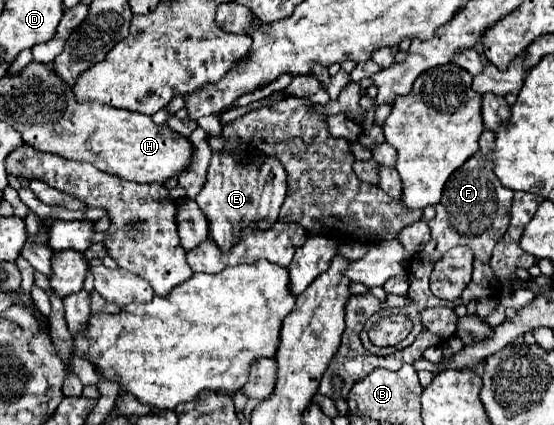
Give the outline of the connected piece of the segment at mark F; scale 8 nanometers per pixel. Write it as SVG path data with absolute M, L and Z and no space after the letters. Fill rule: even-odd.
M484 131L480 137L480 151L470 157L470 161L466 161L466 165L458 167L448 183L446 189L442 193L442 199L438 205L434 205L436 209L436 217L430 219L430 231L432 231L432 239L426 243L424 251L420 251L418 255L412 257L412 263L408 267L408 275L410 275L410 289L408 289L408 297L412 297L412 303L404 309L392 309L388 313L394 315L404 315L410 321L418 323L418 311L422 307L436 307L442 305L442 299L434 297L428 289L428 277L432 273L434 263L452 247L456 245L468 245L474 251L474 273L472 273L472 281L466 285L466 289L462 291L462 295L454 301L444 303L446 307L458 307L458 305L466 305L470 299L482 299L482 297L494 297L498 295L498 281L494 279L494 273L488 265L490 255L494 245L502 239L502 235L508 229L508 219L510 219L510 205L512 205L512 197L514 191L510 191L508 187L504 187L496 177L494 177L494 133L492 131Z

